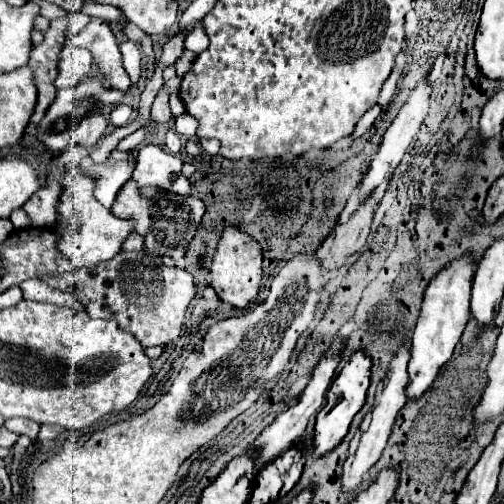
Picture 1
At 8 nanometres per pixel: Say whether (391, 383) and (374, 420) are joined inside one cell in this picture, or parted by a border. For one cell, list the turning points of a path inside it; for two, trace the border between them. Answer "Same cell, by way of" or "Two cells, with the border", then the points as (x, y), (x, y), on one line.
Same cell, by way of (385, 402)

